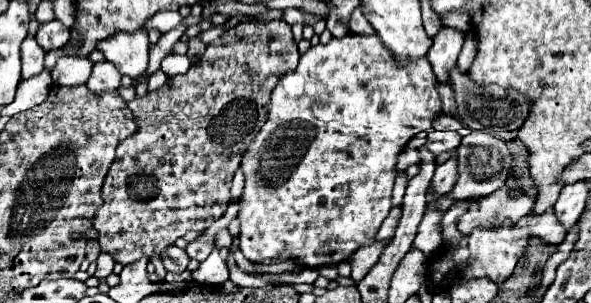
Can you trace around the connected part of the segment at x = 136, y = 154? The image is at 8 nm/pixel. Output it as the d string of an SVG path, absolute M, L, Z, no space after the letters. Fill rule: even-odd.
M284 20L260 24L240 22L210 42L186 74L168 78L156 94L150 92L128 102L138 130L118 144L116 160L102 186L104 202L94 218L102 252L114 254L118 250L138 250L142 256L150 258L154 252L160 254L166 246L174 244L174 240L188 230L202 232L220 218L230 202L232 176L240 166L242 154L268 118L270 92L284 72L294 70L298 58L300 54L292 30Z

